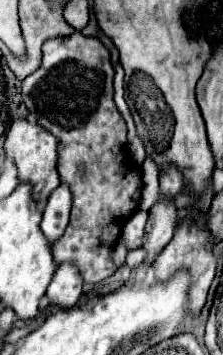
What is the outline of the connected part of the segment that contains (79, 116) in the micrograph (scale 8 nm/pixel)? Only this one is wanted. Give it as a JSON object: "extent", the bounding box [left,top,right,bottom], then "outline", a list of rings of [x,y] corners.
{"extent":[23,32,141,282],"outline":[[[75,32],[67,38],[47,40],[43,44],[43,62],[41,66],[23,80],[23,102],[35,114],[37,124],[47,128],[59,138],[59,176],[69,184],[73,194],[71,220],[65,228],[65,234],[53,244],[53,258],[57,264],[73,262],[85,282],[101,282],[117,272],[113,262],[113,248],[125,222],[137,212],[141,200],[141,172],[131,160],[127,150],[127,128],[119,110],[113,102],[113,66],[107,48],[99,38],[83,36]]]}

